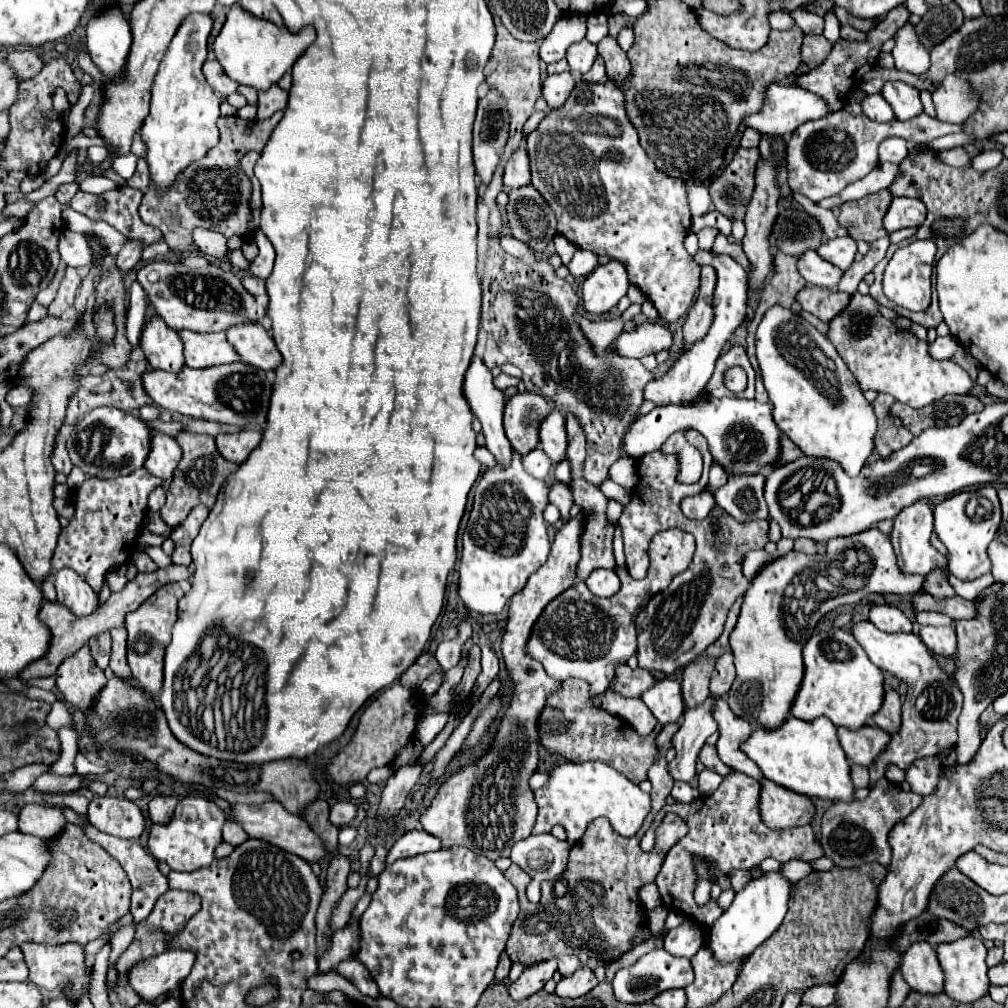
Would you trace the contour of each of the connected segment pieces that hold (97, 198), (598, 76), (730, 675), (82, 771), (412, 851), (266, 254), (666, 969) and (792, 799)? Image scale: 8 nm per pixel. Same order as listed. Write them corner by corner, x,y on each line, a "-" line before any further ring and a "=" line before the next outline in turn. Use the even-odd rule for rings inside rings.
120,186
116,190
104,194
86,194
76,192
70,206
90,220
106,220
116,230
120,230
128,238
140,238
144,244
152,244
162,238
162,232
156,234
154,226
148,226
138,216
138,206
142,200
142,192
130,186
=
602,56
596,58
594,66
582,76
582,80
586,80
586,82
606,82
608,80
606,78
606,70
604,70
604,62
602,62
=
722,654
718,660
716,660
716,668
712,672
712,678
710,678
710,692
714,696
720,696
720,698
726,698
726,694
730,692
732,688
732,682
734,682
734,662
732,662
732,654
=
80,752
76,755
74,767
76,773
79,775
102,775
113,769
112,766
107,766
107,768
100,768
100,764
90,763
=
410,830
406,834
402,834
394,846
388,852
386,864
394,864
400,858
410,858
410,856
418,856
418,854
426,854
426,852
434,852
442,848
438,838
430,836
424,830
=
260,230
254,234
254,240
256,240
260,252
258,252
258,256
250,262
248,272
250,272
252,276
256,276
256,278
266,280
266,278
270,276
270,272
272,272
272,266
274,266
274,248
272,248
270,240
266,238
266,234
260,232
=
658,948
638,958
632,966
620,968
612,980
612,986
614,986
614,996
620,1002
642,1004
642,1002
650,1002
658,992
664,992
670,988
686,988
692,982
694,982
694,972
692,972
690,960
672,956
664,948
=
768,778
760,780
760,814
768,828
794,828
804,826
814,816
810,798
786,790

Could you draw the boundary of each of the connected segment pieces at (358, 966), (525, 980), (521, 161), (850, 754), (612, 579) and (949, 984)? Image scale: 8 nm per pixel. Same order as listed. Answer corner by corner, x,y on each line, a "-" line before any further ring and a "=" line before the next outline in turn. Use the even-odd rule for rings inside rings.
348,958
348,960
342,960
336,966
336,970
340,976
344,976
348,982
352,982
360,992
364,992
366,996
378,998
380,990
374,984
374,980
370,980
370,972
366,970
366,966
362,962
358,962
356,958
=
550,958
546,962
538,962
538,964
532,964
528,966
520,978
512,984
508,984
508,994
514,998
514,1000
522,1000
522,998
528,998
530,994
542,990
542,986
546,984
546,980
552,978
552,974
556,972
556,960
=
524,148
516,150
514,156
508,160
506,170
504,170
504,186
506,188
520,188
530,184
530,164
528,164
528,154
=
868,724
858,730
838,728
838,738
840,738
842,750
846,752
846,758
862,766
870,766
890,740
888,732
880,730
878,726
868,726
=
604,568
594,570
584,582
586,582
588,590
596,596
612,596
620,588
620,580
614,574
614,570
604,570
=
976,936
958,938
954,942
944,942
936,946
940,966
944,970
944,992
958,1002
974,1002
988,992
988,966
986,966
986,946

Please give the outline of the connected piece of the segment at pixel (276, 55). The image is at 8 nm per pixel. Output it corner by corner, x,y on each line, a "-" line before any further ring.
232,6
220,34
214,40
214,52
226,74
240,84
264,90
266,86
278,82
286,70
292,68
296,58
316,40
316,30
306,26
300,32
290,32
286,26
276,26
270,20
256,18
242,6

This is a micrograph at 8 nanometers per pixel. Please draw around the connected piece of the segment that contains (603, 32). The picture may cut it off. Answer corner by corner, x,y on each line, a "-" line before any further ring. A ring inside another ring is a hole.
594,14
594,22
592,22
592,31
587,31
586,38
594,44
598,44
602,38
608,36
608,16
602,14

